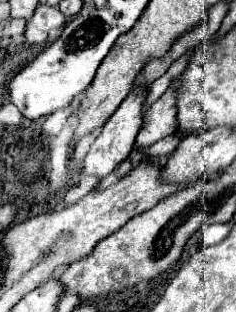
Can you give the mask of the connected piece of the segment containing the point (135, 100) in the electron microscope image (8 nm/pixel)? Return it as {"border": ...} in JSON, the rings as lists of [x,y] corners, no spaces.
{"border":[[[136,87],[122,101],[122,105],[114,111],[114,115],[104,125],[104,131],[96,137],[96,141],[92,143],[92,147],[90,147],[90,151],[88,151],[86,159],[84,159],[84,175],[106,177],[116,167],[116,163],[124,161],[130,155],[130,151],[132,151],[134,143],[136,143],[136,135],[142,129],[142,111],[144,111],[144,103],[146,103],[148,91],[150,91],[150,87],[146,87],[146,89],[138,89]]]}

